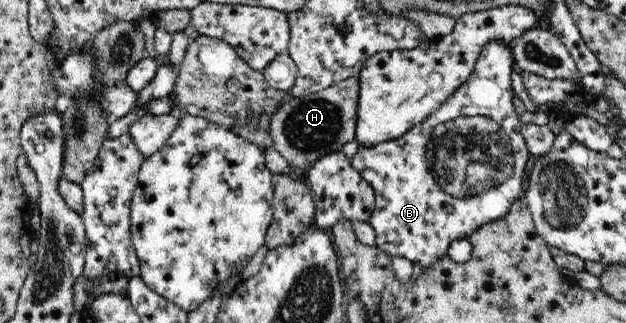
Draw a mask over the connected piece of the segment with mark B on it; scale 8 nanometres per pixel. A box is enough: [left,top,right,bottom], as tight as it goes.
[350,43,532,269]

